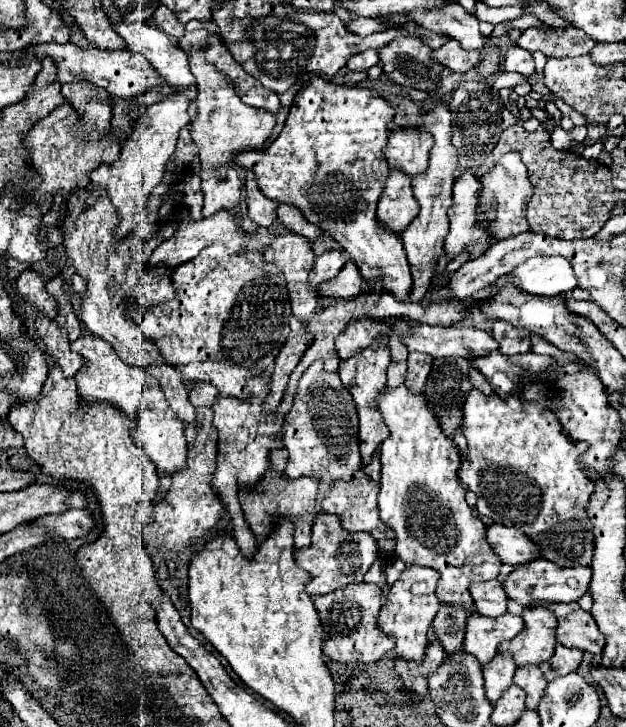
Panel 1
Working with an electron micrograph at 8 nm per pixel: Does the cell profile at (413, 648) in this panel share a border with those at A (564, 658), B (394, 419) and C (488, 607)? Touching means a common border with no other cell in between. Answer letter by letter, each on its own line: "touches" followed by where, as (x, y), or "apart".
A: apart
B: touches (437, 581)
C: apart

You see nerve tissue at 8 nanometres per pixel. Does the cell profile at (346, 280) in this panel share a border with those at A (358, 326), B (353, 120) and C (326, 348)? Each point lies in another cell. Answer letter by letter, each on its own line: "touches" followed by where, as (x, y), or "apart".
A: apart
B: touches (357, 268)
C: touches (349, 299)

